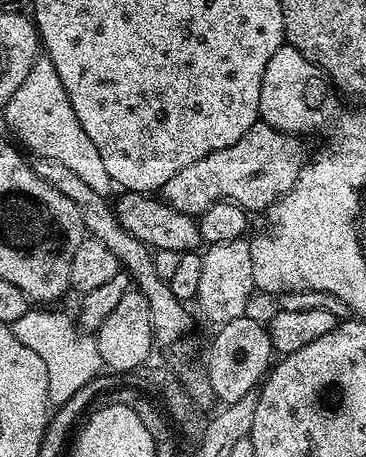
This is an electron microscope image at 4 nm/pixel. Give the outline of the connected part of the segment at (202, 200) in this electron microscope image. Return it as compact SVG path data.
M263 123L254 124L250 127L250 131L246 131L246 135L242 135L242 139L238 139L238 143L230 143L230 147L222 147L198 159L198 163L190 163L190 167L180 172L174 189L180 193L196 193L197 214L205 213L210 206L219 201L229 201L249 211L255 209L267 211L279 197L286 195L286 191L294 187L300 170L306 164L306 153L304 157L304 149L300 146L300 141L299 136L283 133Z

